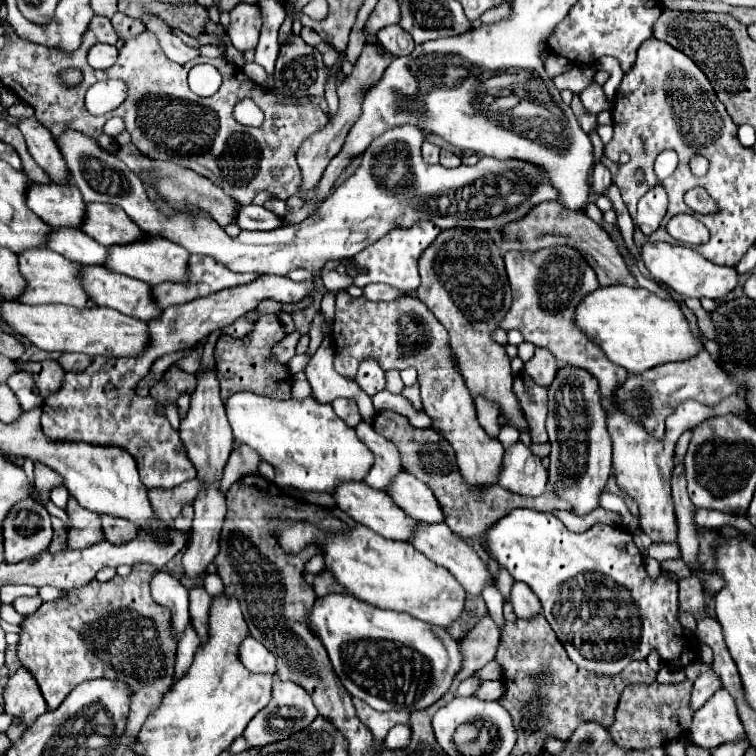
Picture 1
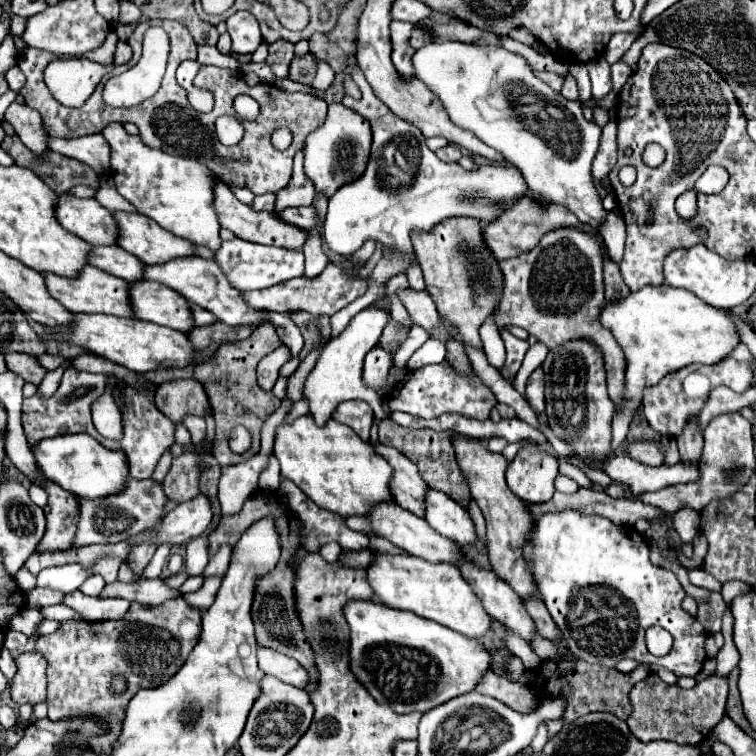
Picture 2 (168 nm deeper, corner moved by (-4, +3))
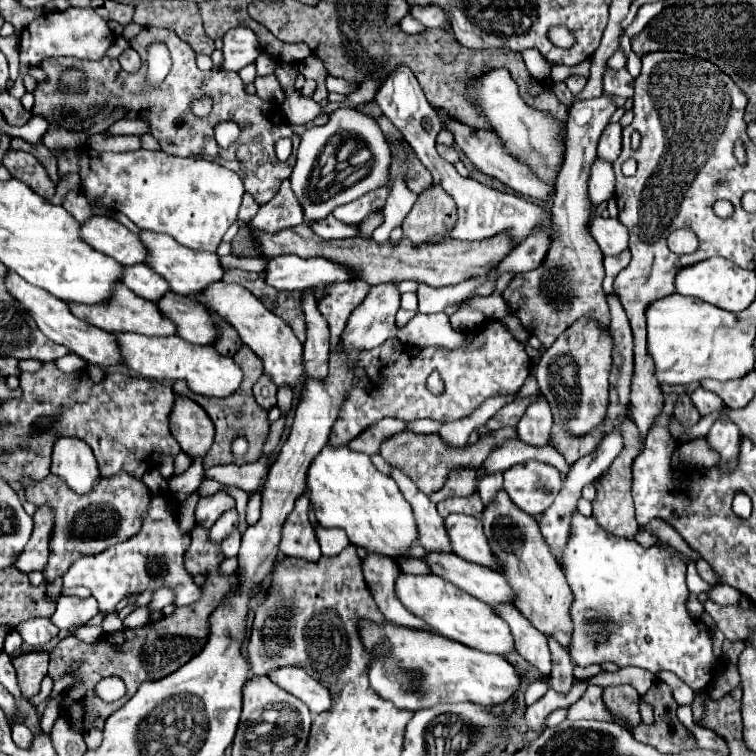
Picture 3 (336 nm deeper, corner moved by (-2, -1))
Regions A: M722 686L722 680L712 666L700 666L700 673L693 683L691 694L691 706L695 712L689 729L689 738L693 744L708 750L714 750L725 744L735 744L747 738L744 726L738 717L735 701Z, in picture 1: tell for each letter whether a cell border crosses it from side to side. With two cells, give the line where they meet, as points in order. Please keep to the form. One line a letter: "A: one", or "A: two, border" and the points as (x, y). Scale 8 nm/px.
A: two, border (722, 687), (708, 699), (695, 710)

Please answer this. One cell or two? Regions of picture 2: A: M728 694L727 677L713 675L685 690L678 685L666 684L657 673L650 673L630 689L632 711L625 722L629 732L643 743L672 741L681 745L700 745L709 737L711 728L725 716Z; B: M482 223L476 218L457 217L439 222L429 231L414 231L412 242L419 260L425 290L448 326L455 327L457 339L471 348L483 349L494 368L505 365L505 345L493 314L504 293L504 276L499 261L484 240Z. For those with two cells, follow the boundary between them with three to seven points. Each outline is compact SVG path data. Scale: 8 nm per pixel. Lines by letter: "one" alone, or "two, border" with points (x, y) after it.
A: one
B: two, border (492, 316), (479, 327), (478, 332), (483, 348)

